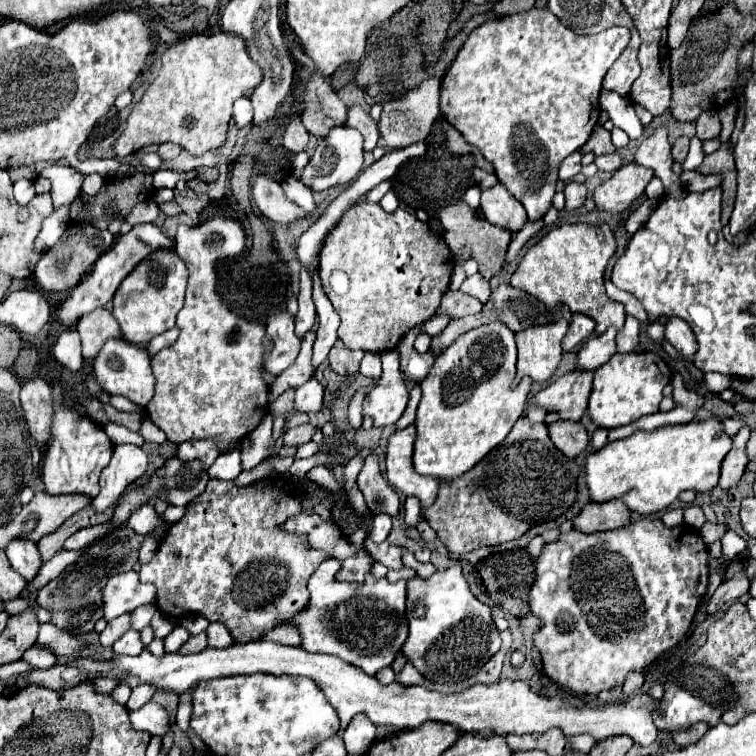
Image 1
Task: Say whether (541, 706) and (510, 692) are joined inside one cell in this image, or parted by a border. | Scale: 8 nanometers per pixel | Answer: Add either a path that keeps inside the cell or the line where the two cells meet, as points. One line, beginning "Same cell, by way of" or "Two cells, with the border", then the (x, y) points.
Same cell, by way of (524, 706)

